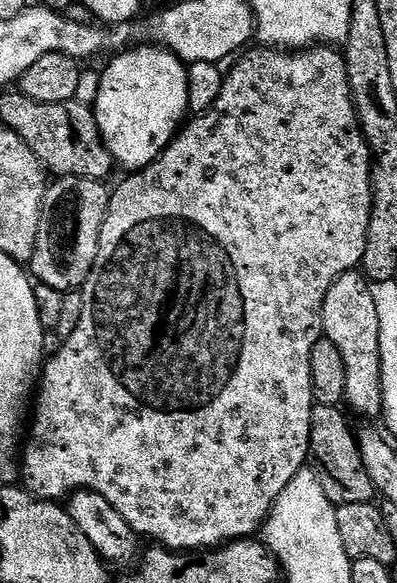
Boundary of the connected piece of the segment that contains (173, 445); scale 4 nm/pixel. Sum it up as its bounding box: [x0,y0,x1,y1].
[21,47,371,551]

